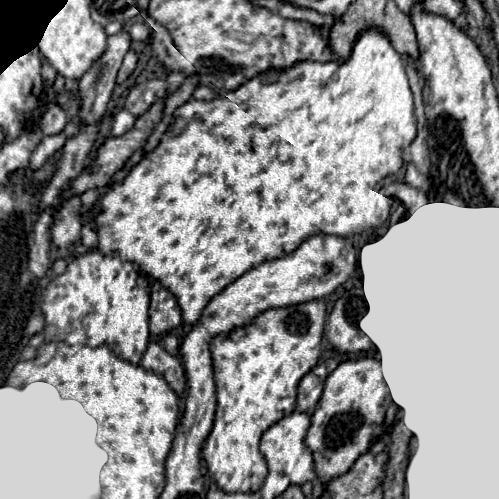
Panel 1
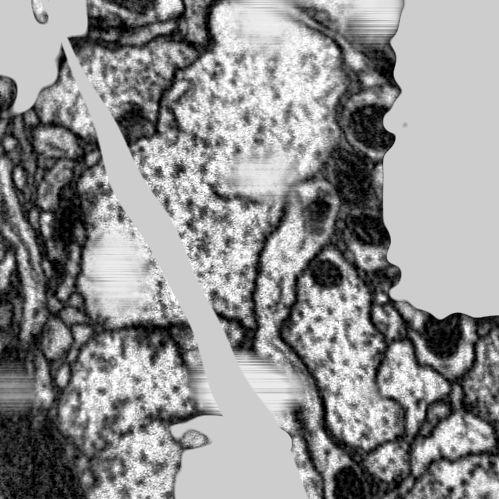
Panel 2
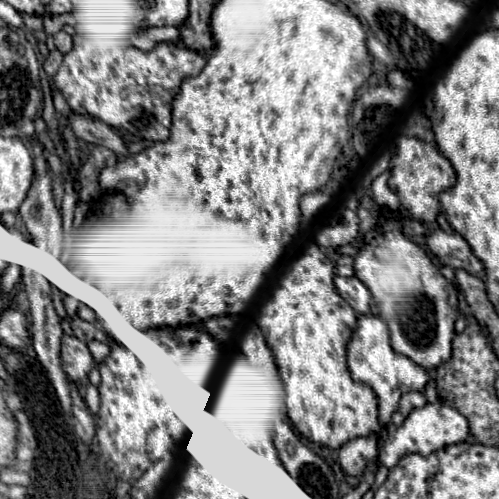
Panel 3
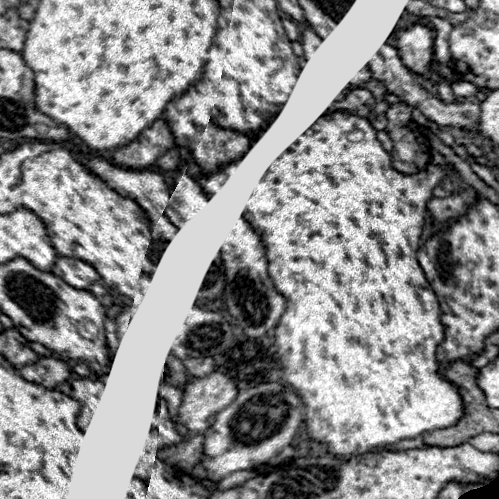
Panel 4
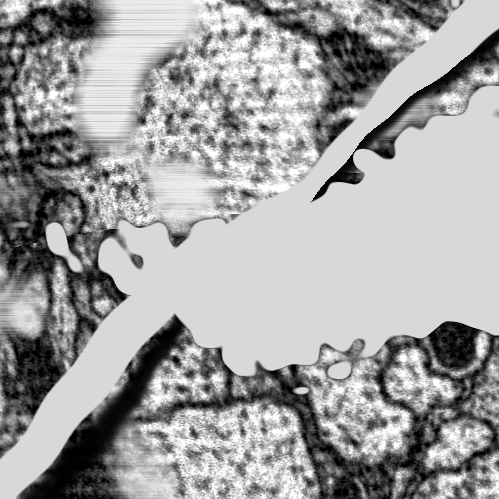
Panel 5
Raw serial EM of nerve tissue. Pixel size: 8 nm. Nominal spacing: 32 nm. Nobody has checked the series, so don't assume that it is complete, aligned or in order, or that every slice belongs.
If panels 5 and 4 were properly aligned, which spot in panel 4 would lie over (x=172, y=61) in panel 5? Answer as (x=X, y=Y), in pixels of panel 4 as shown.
(x=431, y=355)

